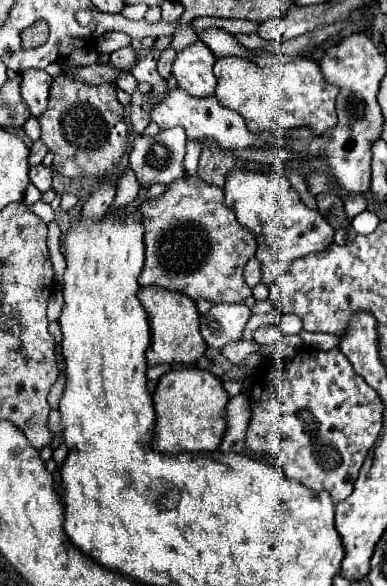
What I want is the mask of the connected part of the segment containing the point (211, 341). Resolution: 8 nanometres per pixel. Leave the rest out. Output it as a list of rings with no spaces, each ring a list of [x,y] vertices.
[[[236,303],[212,305],[212,309],[206,315],[202,315],[200,321],[204,341],[216,349],[222,349],[230,341],[240,339],[250,315],[252,313],[246,305]]]

